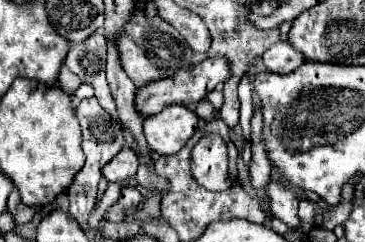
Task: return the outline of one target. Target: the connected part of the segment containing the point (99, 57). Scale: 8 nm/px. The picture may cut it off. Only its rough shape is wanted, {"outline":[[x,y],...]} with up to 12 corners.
{"outline":[[106,38],[72,44],[64,62],[122,126],[106,82]]}

